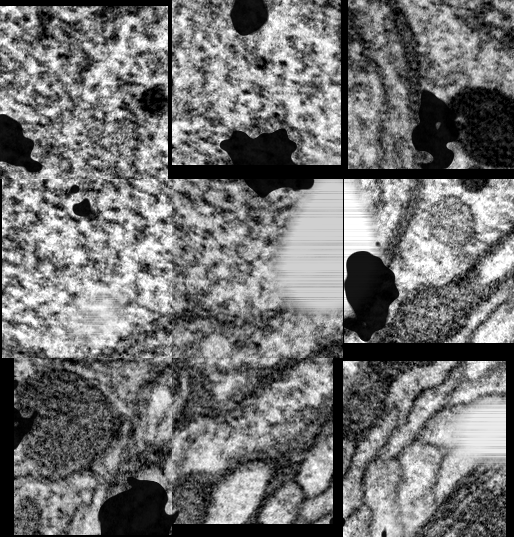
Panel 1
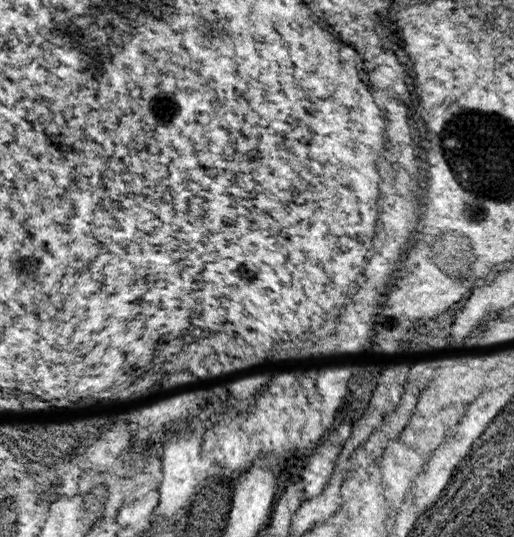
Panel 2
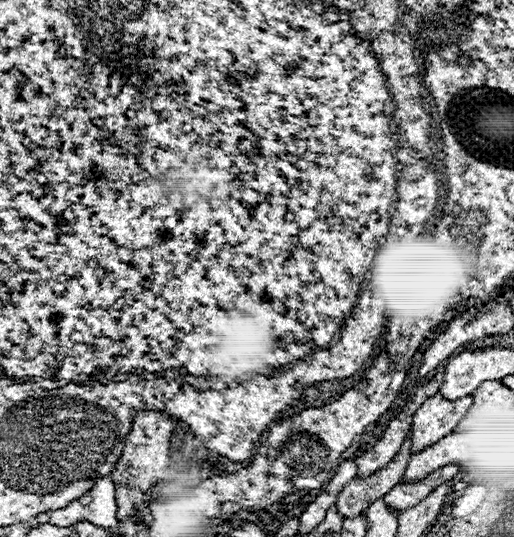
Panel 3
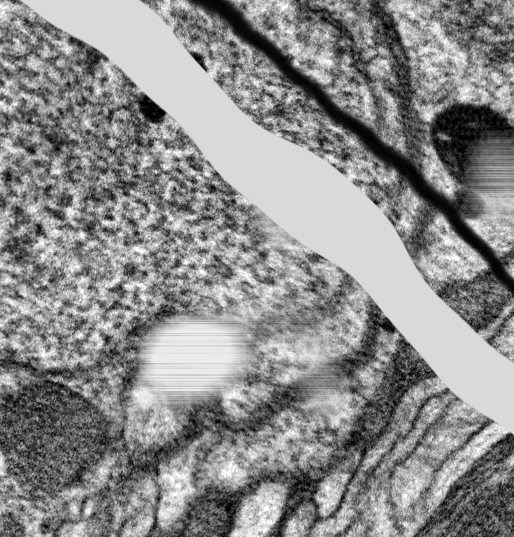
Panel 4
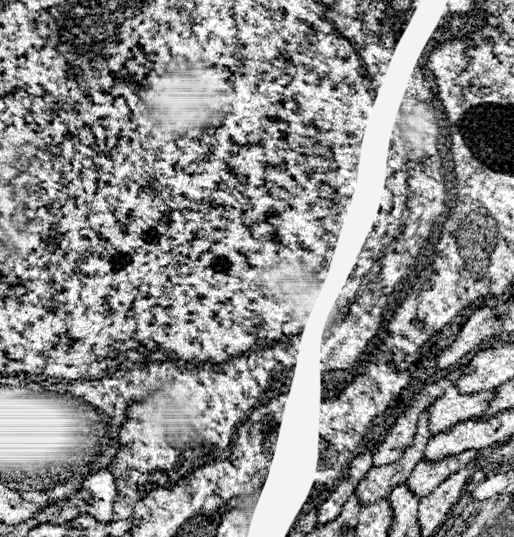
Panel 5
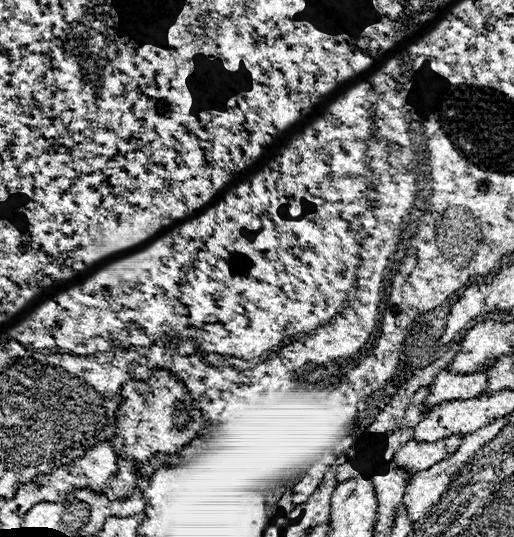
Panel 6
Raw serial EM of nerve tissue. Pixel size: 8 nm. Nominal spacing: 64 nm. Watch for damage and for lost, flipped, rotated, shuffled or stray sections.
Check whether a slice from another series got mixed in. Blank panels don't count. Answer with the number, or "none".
none

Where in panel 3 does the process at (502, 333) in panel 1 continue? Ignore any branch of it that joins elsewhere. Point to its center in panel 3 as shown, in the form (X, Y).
(437, 417)

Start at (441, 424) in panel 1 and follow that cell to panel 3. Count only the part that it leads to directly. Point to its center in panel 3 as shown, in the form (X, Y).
(404, 496)

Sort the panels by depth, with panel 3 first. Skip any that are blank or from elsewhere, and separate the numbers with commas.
3, 5, 6, 2, 4, 1

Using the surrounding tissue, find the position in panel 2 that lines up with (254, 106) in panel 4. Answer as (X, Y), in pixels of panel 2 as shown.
(228, 150)

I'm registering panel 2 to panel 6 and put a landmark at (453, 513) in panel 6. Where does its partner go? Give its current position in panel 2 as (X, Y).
(453, 511)

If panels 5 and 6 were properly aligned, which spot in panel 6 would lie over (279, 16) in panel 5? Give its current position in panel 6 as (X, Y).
(298, 34)

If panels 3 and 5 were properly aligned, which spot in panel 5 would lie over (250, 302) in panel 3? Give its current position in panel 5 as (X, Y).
(232, 294)

